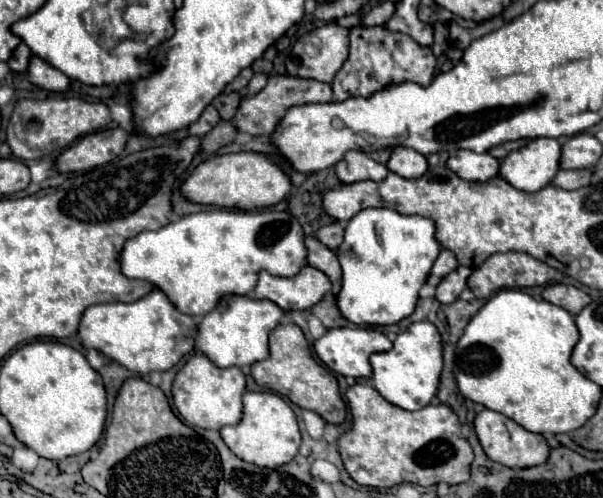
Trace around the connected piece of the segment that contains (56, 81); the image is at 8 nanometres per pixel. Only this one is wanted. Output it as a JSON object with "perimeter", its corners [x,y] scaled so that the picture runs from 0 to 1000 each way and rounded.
{"perimeter":[[[51,110],[48,118],[45,159],[78,183],[108,183],[114,175],[114,155],[108,155],[108,147],[98,139],[88,139],[78,122],[68,122],[61,110]]]}

